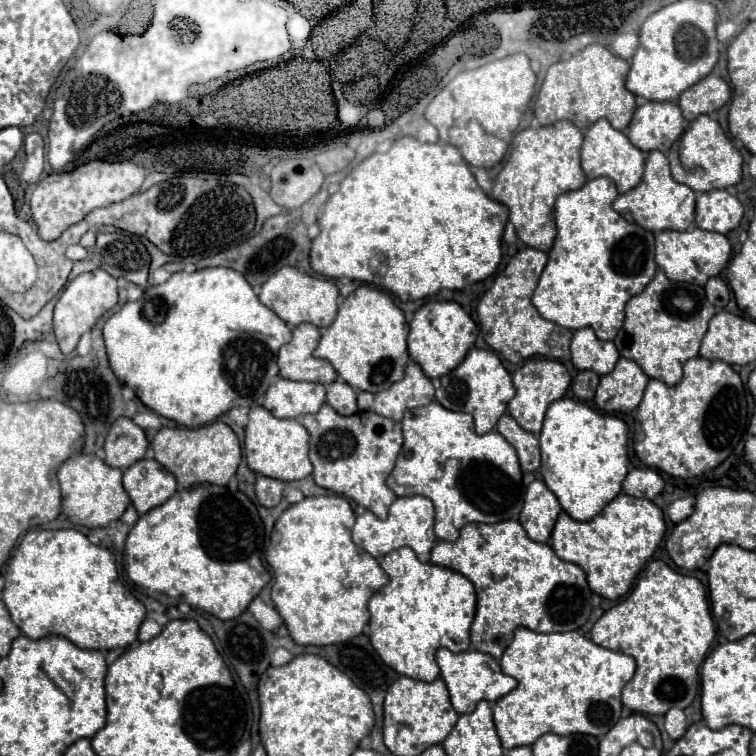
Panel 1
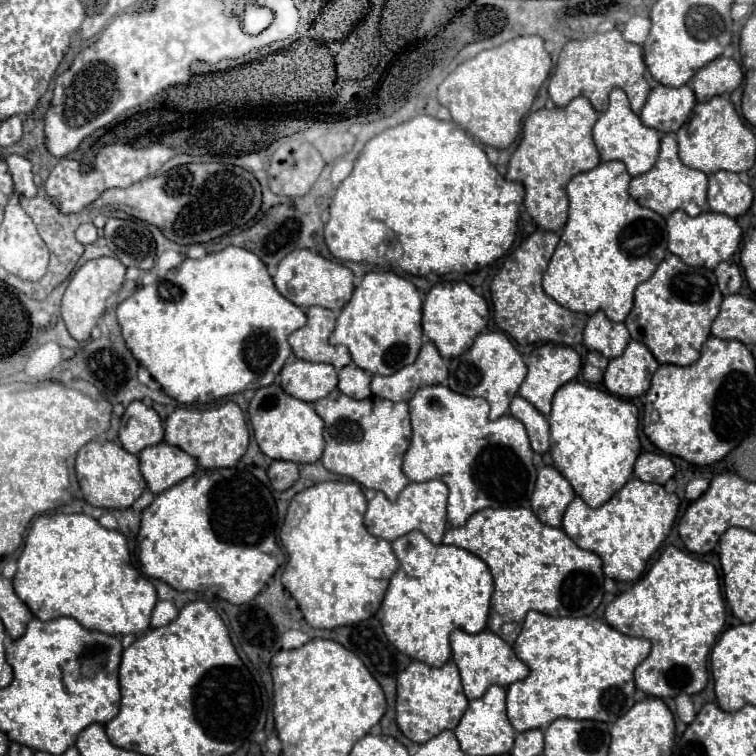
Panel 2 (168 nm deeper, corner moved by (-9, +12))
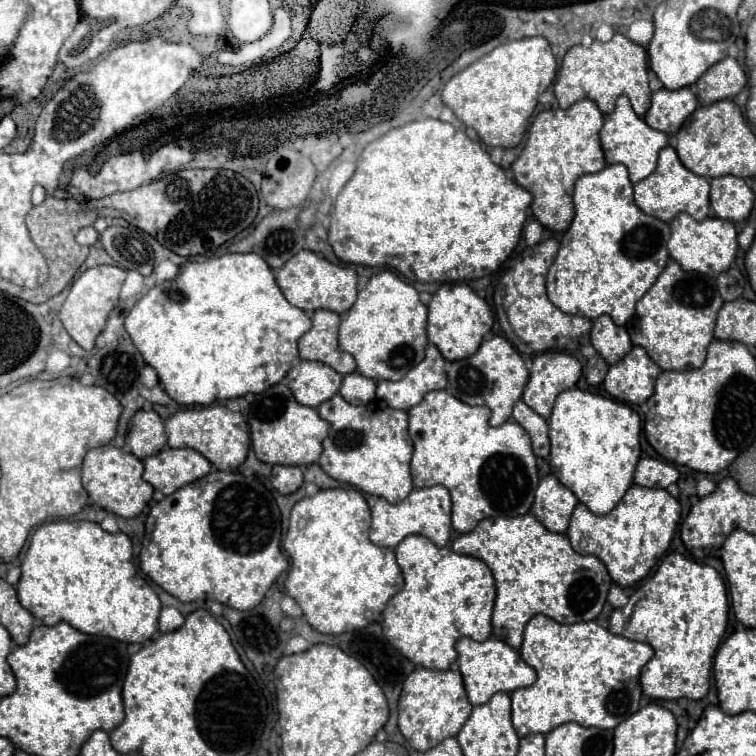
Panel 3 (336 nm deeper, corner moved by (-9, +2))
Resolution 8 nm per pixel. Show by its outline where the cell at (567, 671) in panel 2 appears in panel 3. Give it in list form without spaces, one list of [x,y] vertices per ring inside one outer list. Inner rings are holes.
[[[537,614],[525,628],[525,638],[521,646],[521,658],[537,670],[537,680],[527,688],[517,688],[511,692],[513,700],[513,726],[519,736],[527,734],[547,734],[565,722],[577,722],[581,726],[595,728],[615,728],[629,714],[639,710],[641,702],[641,668],[653,658],[653,648],[645,642],[635,642],[617,634],[595,622],[559,624],[553,618]]]

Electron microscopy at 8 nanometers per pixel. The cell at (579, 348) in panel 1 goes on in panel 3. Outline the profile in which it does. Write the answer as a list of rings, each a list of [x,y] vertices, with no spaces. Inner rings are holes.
[[[607,314],[599,316],[591,328],[591,344],[607,364],[617,364],[633,348],[625,326],[617,326]]]

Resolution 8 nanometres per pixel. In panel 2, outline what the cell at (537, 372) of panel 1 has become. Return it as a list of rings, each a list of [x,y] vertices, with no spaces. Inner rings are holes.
[[[543,344],[537,346],[529,358],[527,358],[527,376],[519,388],[519,396],[525,398],[527,402],[531,402],[543,416],[547,416],[551,412],[551,400],[557,392],[557,388],[561,388],[563,384],[571,382],[579,370],[581,370],[581,358],[579,354],[569,348],[569,346],[561,346],[561,344]]]

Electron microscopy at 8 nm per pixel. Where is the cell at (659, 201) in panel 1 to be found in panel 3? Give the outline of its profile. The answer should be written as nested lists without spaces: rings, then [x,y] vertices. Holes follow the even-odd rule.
[[[665,146],[659,152],[659,164],[657,164],[655,172],[651,176],[643,178],[641,182],[637,182],[633,186],[633,190],[635,190],[637,206],[645,214],[655,216],[663,222],[671,222],[679,212],[687,212],[695,220],[705,220],[709,216],[709,210],[711,210],[711,206],[709,206],[709,180],[687,170],[681,164],[673,146]]]

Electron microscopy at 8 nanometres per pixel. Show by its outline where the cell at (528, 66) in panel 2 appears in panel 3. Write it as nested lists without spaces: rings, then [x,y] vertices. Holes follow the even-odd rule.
[[[543,36],[511,40],[465,70],[457,72],[443,88],[443,102],[455,112],[455,116],[475,130],[479,140],[489,148],[513,148],[523,140],[529,118],[537,106],[537,98],[555,80],[557,62],[549,42]]]

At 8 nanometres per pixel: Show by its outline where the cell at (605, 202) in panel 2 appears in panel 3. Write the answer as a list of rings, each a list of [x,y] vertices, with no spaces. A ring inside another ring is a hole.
[[[609,164],[601,172],[581,176],[575,182],[573,202],[575,218],[569,230],[563,234],[559,254],[547,274],[549,300],[567,314],[585,316],[591,320],[599,318],[601,314],[609,314],[617,326],[625,326],[635,314],[637,300],[653,286],[669,260],[669,226],[659,218],[643,214],[641,208],[635,204],[633,184],[623,164]]]

